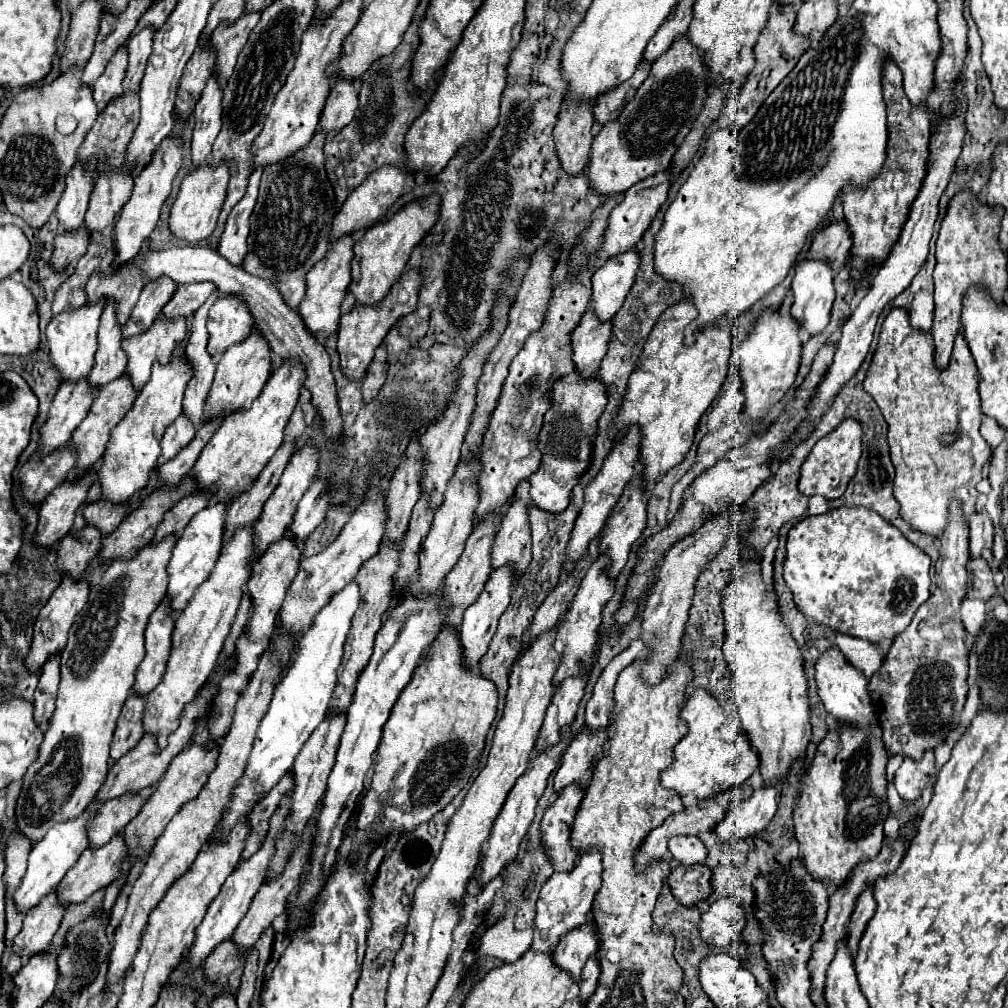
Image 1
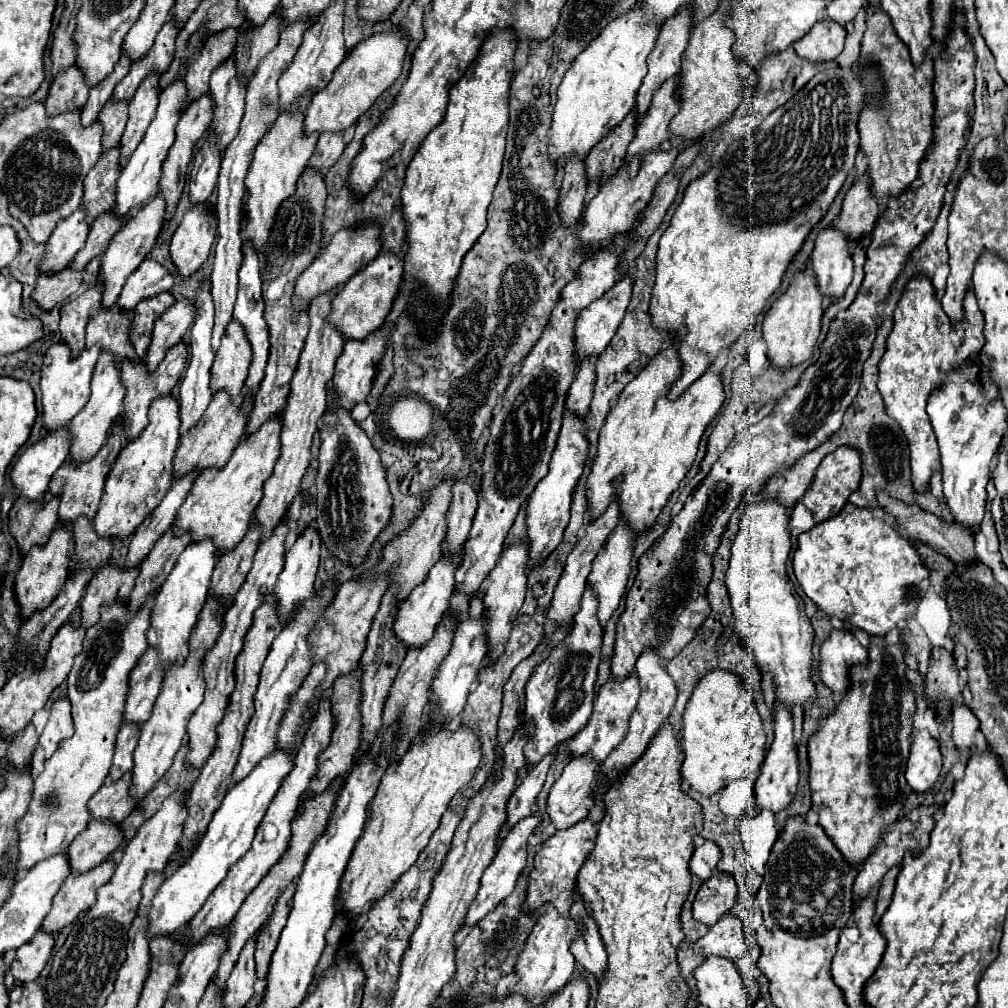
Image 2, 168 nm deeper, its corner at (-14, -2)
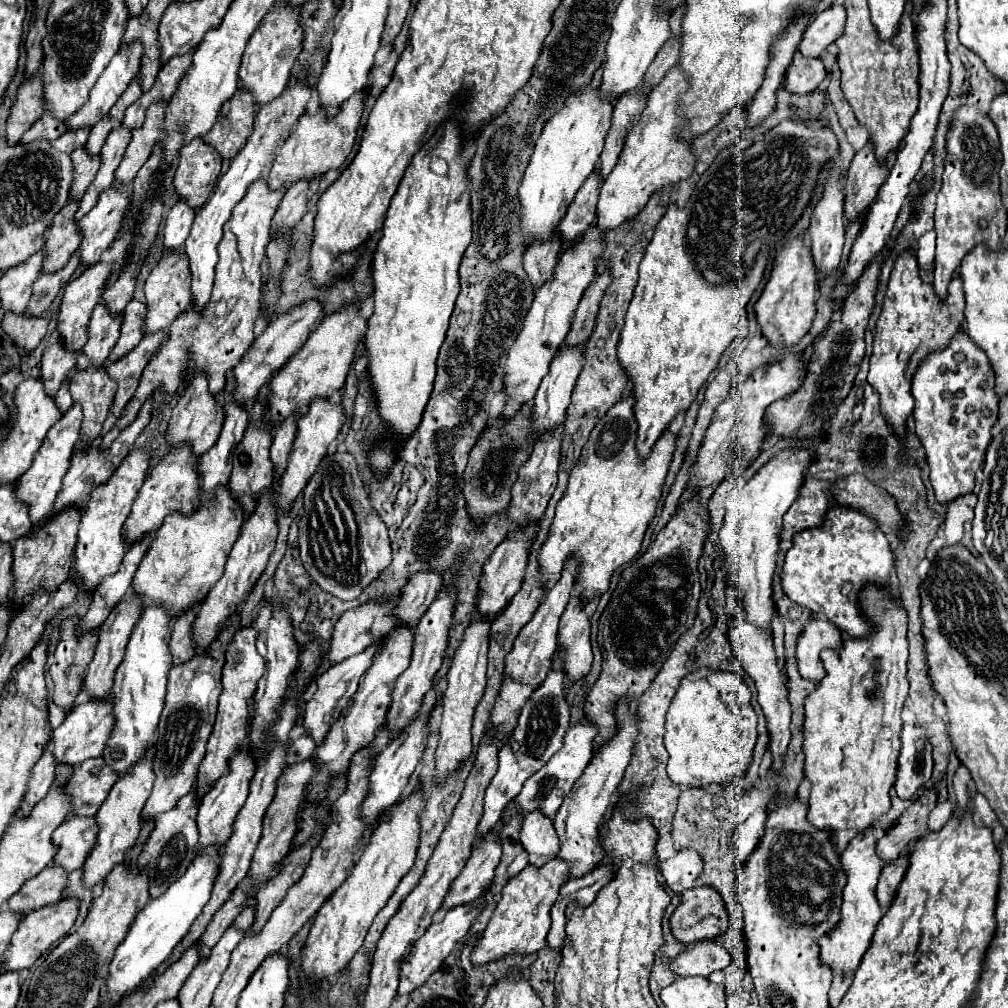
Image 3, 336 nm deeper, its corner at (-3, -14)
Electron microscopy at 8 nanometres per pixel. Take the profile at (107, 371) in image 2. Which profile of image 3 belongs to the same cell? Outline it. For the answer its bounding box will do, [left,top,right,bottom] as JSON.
[17,404,83,524]

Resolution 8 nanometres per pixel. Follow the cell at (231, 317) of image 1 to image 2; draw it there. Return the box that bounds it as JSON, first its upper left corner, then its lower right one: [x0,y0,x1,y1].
[210,320,252,398]

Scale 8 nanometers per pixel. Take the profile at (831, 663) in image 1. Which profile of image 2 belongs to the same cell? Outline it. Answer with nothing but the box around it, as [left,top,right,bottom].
[820,630,868,694]

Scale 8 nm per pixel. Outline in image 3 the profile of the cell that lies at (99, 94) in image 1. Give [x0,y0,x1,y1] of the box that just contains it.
[71,146,101,200]

